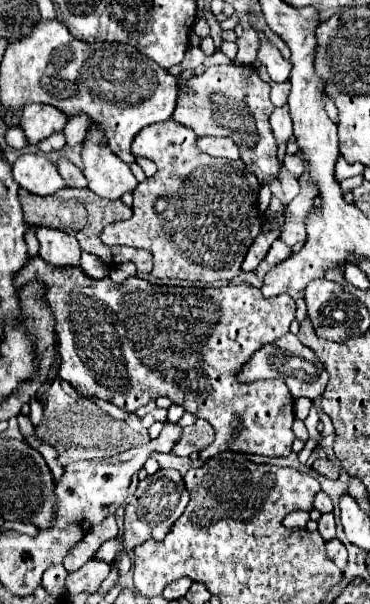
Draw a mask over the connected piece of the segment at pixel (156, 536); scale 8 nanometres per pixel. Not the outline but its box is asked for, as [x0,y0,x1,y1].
[94,470,190,563]

